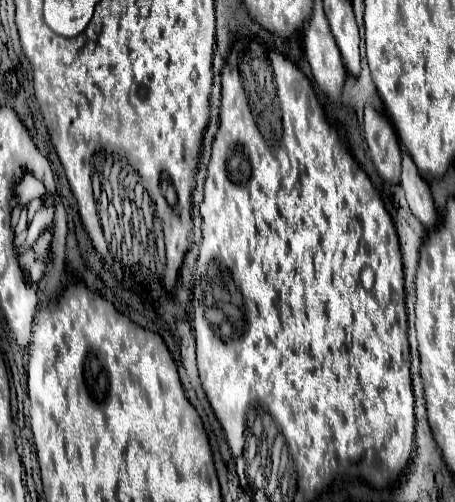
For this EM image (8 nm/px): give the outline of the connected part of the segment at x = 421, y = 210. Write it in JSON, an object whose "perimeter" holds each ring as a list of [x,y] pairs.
{"perimeter":[[[402,150],[402,178],[400,178],[400,184],[406,192],[406,200],[410,204],[412,214],[426,228],[432,228],[438,222],[432,192],[430,192],[428,182],[420,176],[414,160],[410,158],[410,154],[406,150]]]}

